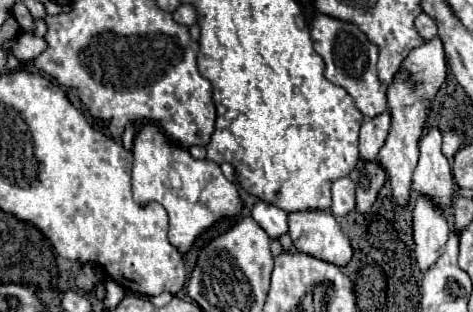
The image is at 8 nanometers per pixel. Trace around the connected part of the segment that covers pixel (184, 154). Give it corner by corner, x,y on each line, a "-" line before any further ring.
153,123
141,127
133,145
133,199
139,205
149,201
161,203
169,215
169,241
181,253
189,253
195,239
215,223
237,217
243,211
243,201
237,187
225,179
219,165
213,161
197,161
189,151
169,143
161,129

